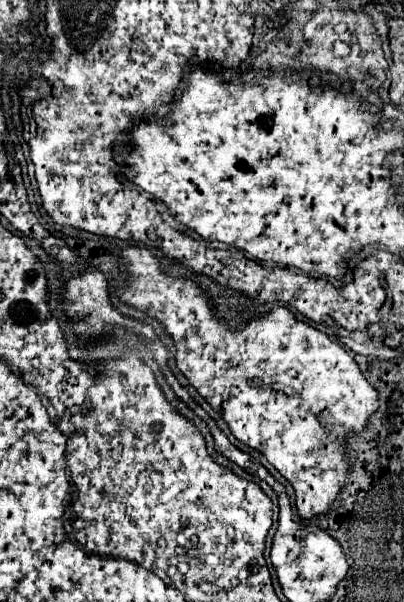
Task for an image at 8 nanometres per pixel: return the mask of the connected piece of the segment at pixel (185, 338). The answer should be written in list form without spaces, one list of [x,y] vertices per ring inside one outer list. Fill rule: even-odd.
[[[143,247],[125,249],[125,251],[121,253],[121,263],[125,263],[125,267],[127,267],[129,283],[127,283],[127,287],[125,287],[123,291],[119,291],[119,297],[121,297],[123,301],[127,301],[129,305],[133,305],[133,307],[137,307],[137,309],[149,313],[149,315],[155,317],[155,319],[159,319],[159,321],[165,325],[167,333],[173,337],[175,347],[177,347],[175,361],[177,361],[179,371],[191,381],[191,385],[199,391],[199,395],[203,395],[205,401],[207,401],[215,411],[219,411],[219,413],[223,415],[223,419],[227,421],[231,433],[233,433],[239,441],[247,443],[249,447],[259,449],[259,451],[267,457],[267,461],[293,485],[293,489],[295,489],[295,503],[297,503],[299,515],[301,515],[303,519],[313,519],[313,517],[317,517],[317,515],[321,515],[321,513],[327,513],[327,511],[331,509],[333,499],[337,497],[337,493],[341,491],[341,487],[343,487],[343,483],[345,483],[345,469],[347,469],[347,465],[349,465],[347,459],[343,457],[343,451],[341,451],[341,449],[343,449],[343,437],[345,437],[345,433],[347,433],[349,429],[355,431],[355,433],[363,431],[363,427],[367,425],[369,415],[377,409],[377,405],[375,405],[375,403],[377,403],[377,391],[375,391],[375,389],[369,385],[369,381],[363,377],[363,373],[359,371],[359,367],[357,367],[357,363],[353,361],[353,357],[351,357],[341,345],[333,343],[325,333],[321,333],[321,331],[313,329],[311,325],[299,321],[287,307],[281,307],[281,305],[273,307],[273,309],[271,309],[269,313],[265,313],[265,315],[257,315],[257,317],[253,317],[253,319],[249,319],[249,321],[245,321],[245,323],[241,323],[241,325],[237,325],[237,327],[231,327],[229,321],[225,321],[223,317],[217,315],[217,309],[215,309],[213,303],[211,303],[211,297],[207,295],[207,291],[205,291],[199,283],[195,283],[195,281],[189,279],[189,277],[177,277],[177,275],[167,275],[167,273],[163,273],[163,271],[161,271],[159,259],[157,259],[149,249],[143,249]]]

